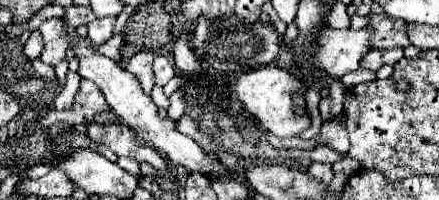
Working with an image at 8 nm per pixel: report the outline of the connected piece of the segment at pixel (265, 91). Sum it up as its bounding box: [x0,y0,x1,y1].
[235,65,311,137]

